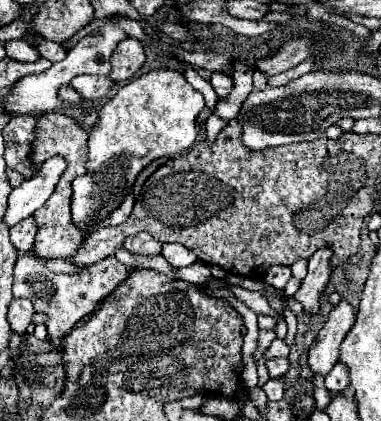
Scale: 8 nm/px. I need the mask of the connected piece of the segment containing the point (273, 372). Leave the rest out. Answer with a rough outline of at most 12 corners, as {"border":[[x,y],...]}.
{"border":[[272,357],[266,361],[270,377],[282,377],[288,371],[288,359]]}

